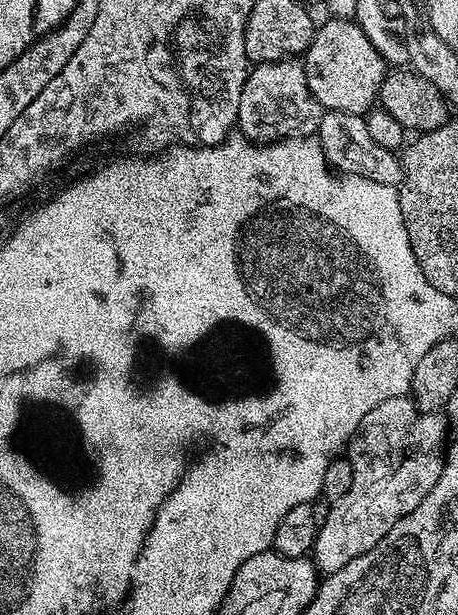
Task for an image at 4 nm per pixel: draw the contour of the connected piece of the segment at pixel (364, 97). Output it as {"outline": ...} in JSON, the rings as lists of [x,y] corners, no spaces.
{"outline":[[[331,17],[328,18],[327,21],[327,23],[323,24],[322,26],[320,24],[314,30],[313,39],[301,57],[301,62],[304,67],[304,74],[307,76],[307,87],[310,88],[312,95],[315,96],[316,101],[319,102],[324,110],[339,110],[343,111],[344,113],[366,116],[371,108],[376,104],[376,101],[378,100],[380,94],[381,85],[385,81],[385,75],[387,72],[385,61],[382,60],[379,53],[375,51],[375,47],[372,47],[371,41],[367,39],[366,33],[358,27],[357,23],[354,20]]]}

